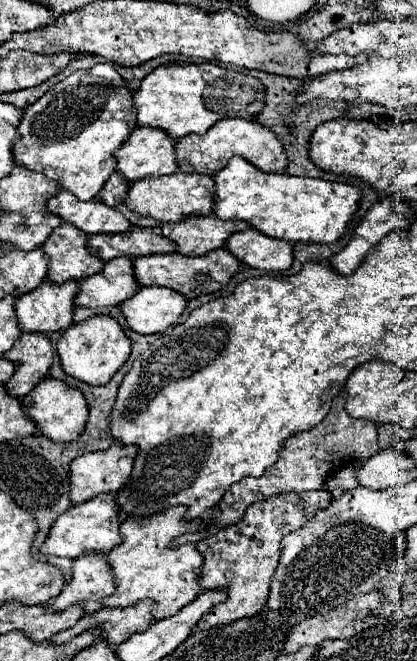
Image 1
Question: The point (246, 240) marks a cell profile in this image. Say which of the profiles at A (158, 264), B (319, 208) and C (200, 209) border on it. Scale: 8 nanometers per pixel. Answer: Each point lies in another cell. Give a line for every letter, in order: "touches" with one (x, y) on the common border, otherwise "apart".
A: touches (234, 255)
B: touches (271, 235)
C: apart

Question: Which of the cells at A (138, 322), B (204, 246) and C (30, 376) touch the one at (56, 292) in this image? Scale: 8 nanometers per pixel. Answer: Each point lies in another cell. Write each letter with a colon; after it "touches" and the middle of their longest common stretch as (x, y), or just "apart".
A: apart
B: apart
C: touches (35, 331)

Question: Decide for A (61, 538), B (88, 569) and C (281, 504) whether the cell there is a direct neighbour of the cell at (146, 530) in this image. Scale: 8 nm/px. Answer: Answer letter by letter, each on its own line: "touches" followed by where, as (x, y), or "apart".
A: touches (121, 536)
B: touches (113, 576)
C: touches (203, 565)

